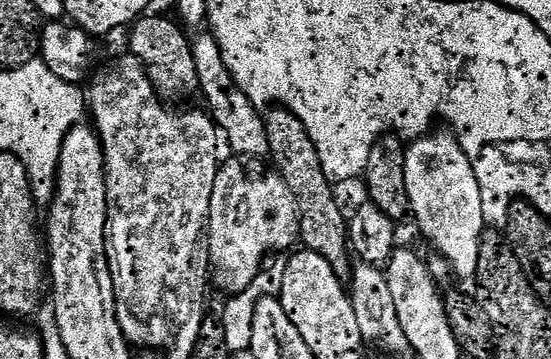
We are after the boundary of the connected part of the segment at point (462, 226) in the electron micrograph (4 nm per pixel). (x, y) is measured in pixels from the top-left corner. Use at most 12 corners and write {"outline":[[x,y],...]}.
{"outline":[[452,131],[405,149],[409,212],[473,278],[483,198]]}

